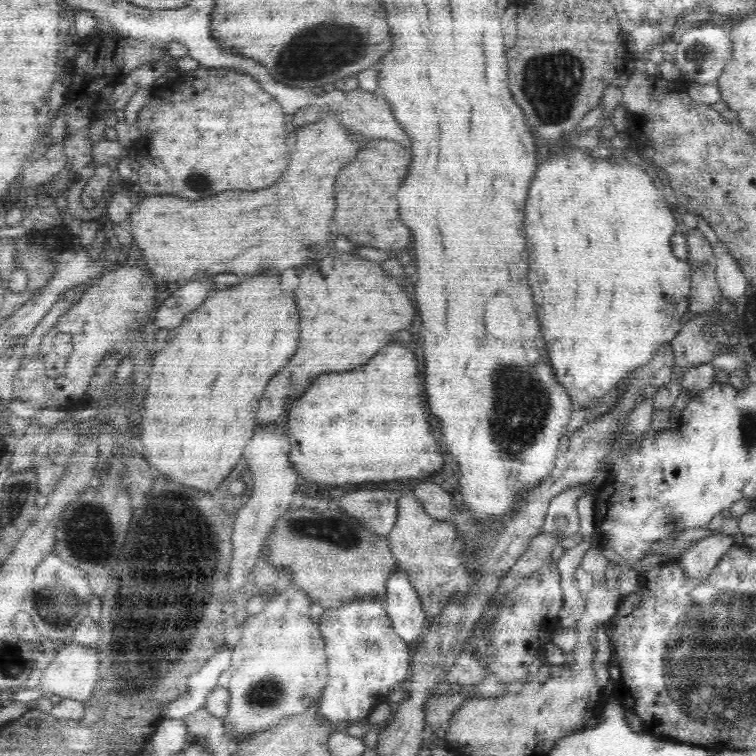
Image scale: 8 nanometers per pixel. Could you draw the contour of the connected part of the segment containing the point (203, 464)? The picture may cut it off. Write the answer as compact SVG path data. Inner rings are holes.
M262 272L262 274L256 274L256 278L252 280L244 280L228 290L218 290L214 292L212 296L204 298L204 302L189 312L186 318L170 332L170 340L166 342L166 346L158 352L158 354L152 354L150 360L150 369L148 370L145 378L147 384L145 388L146 396L143 398L142 410L142 434L140 434L140 440L142 440L142 446L146 446L144 454L146 454L146 460L154 470L160 470L162 474L168 476L168 480L176 482L176 484L184 484L184 486L192 486L192 488L198 488L198 490L212 490L227 478L231 473L230 470L236 466L238 462L241 462L240 456L244 452L244 448L248 444L248 441L254 434L254 426L256 422L252 422L254 418L242 418L242 416L250 416L252 412L240 412L242 408L246 408L248 402L256 402L258 396L264 392L264 384L268 384L268 380L278 374L278 368L286 366L286 362L292 358L292 354L296 352L296 346L298 346L298 336L300 336L300 326L298 326L298 310L296 310L296 302L292 296L286 296L282 294L280 290L280 278L274 276L274 272ZM250 334L288 334L288 336L250 336Z

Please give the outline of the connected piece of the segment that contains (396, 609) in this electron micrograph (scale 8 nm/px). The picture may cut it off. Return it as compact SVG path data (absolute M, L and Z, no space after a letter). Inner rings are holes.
M396 570L387 581L383 599L396 634L407 643L419 641L428 627L428 618L404 571Z

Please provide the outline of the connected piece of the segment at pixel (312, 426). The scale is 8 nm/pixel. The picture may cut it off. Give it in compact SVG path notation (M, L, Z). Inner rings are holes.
M390 342L388 346L384 346L384 350L380 350L380 354L376 354L366 366L352 370L352 372L340 372L340 374L324 374L320 376L302 398L298 398L294 402L294 406L290 410L286 410L288 416L288 426L290 426L290 434L288 434L288 442L290 442L290 465L298 470L300 476L304 476L306 480L314 480L314 482L322 482L322 484L346 484L346 482L378 482L378 480L398 480L398 478L414 478L422 472L436 472L442 468L444 460L442 460L442 452L440 446L432 434L432 426L428 420L428 412L422 410L424 408L424 396L422 396L422 380L418 374L418 360L412 354L410 348L400 346L398 342Z

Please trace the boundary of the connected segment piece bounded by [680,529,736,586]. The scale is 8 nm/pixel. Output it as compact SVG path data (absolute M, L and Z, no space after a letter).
M720 529L716 531L718 533L702 537L692 543L680 558L683 572L694 586L706 583L716 564L736 544L732 535L725 535Z

